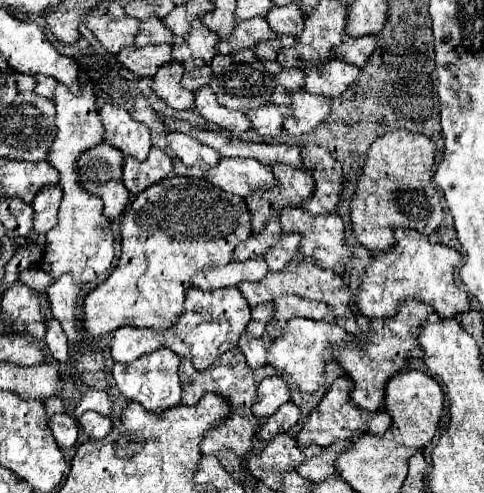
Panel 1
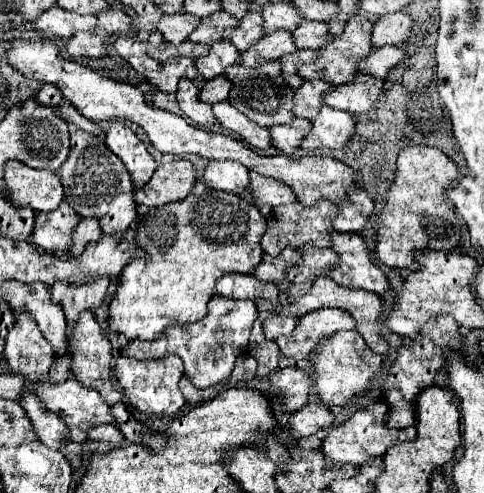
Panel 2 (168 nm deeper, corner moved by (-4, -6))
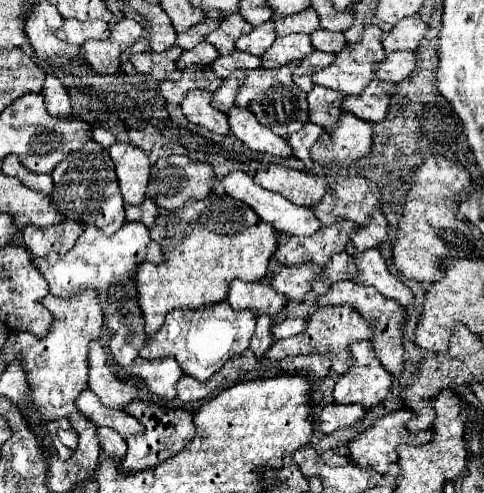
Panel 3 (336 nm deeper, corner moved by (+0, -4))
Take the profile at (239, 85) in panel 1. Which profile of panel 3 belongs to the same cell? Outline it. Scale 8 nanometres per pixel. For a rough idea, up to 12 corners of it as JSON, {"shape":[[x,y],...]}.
{"shape":[[297,63],[251,69],[237,107],[279,137],[309,123]]}

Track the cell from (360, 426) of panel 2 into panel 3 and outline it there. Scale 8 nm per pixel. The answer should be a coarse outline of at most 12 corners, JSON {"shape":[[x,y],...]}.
{"shape":[[409,409],[393,411],[349,441],[361,467],[385,475],[397,447],[431,441],[431,431],[409,433]]}

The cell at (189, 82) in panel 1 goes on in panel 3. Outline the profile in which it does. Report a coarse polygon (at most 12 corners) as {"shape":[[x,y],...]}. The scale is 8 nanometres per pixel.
{"shape":[[229,77],[213,93],[213,107],[227,113],[235,105],[237,89],[245,79],[241,81]]}

